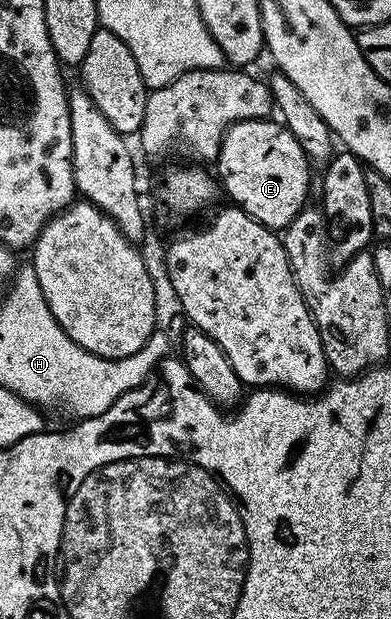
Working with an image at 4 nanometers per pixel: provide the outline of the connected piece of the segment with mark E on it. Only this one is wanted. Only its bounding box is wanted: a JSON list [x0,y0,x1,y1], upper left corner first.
[217,118,311,230]

